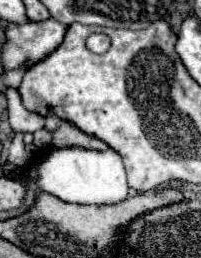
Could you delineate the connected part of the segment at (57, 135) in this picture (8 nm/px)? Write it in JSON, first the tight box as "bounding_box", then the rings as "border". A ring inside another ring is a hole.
{"bounding_box":[46,117,108,151],"border":[[[46,117],[46,131],[52,133],[50,149],[64,149],[64,147],[82,147],[82,149],[94,149],[94,151],[106,151],[108,145],[96,137],[90,137],[70,125],[68,121],[62,121],[58,117]]]}

